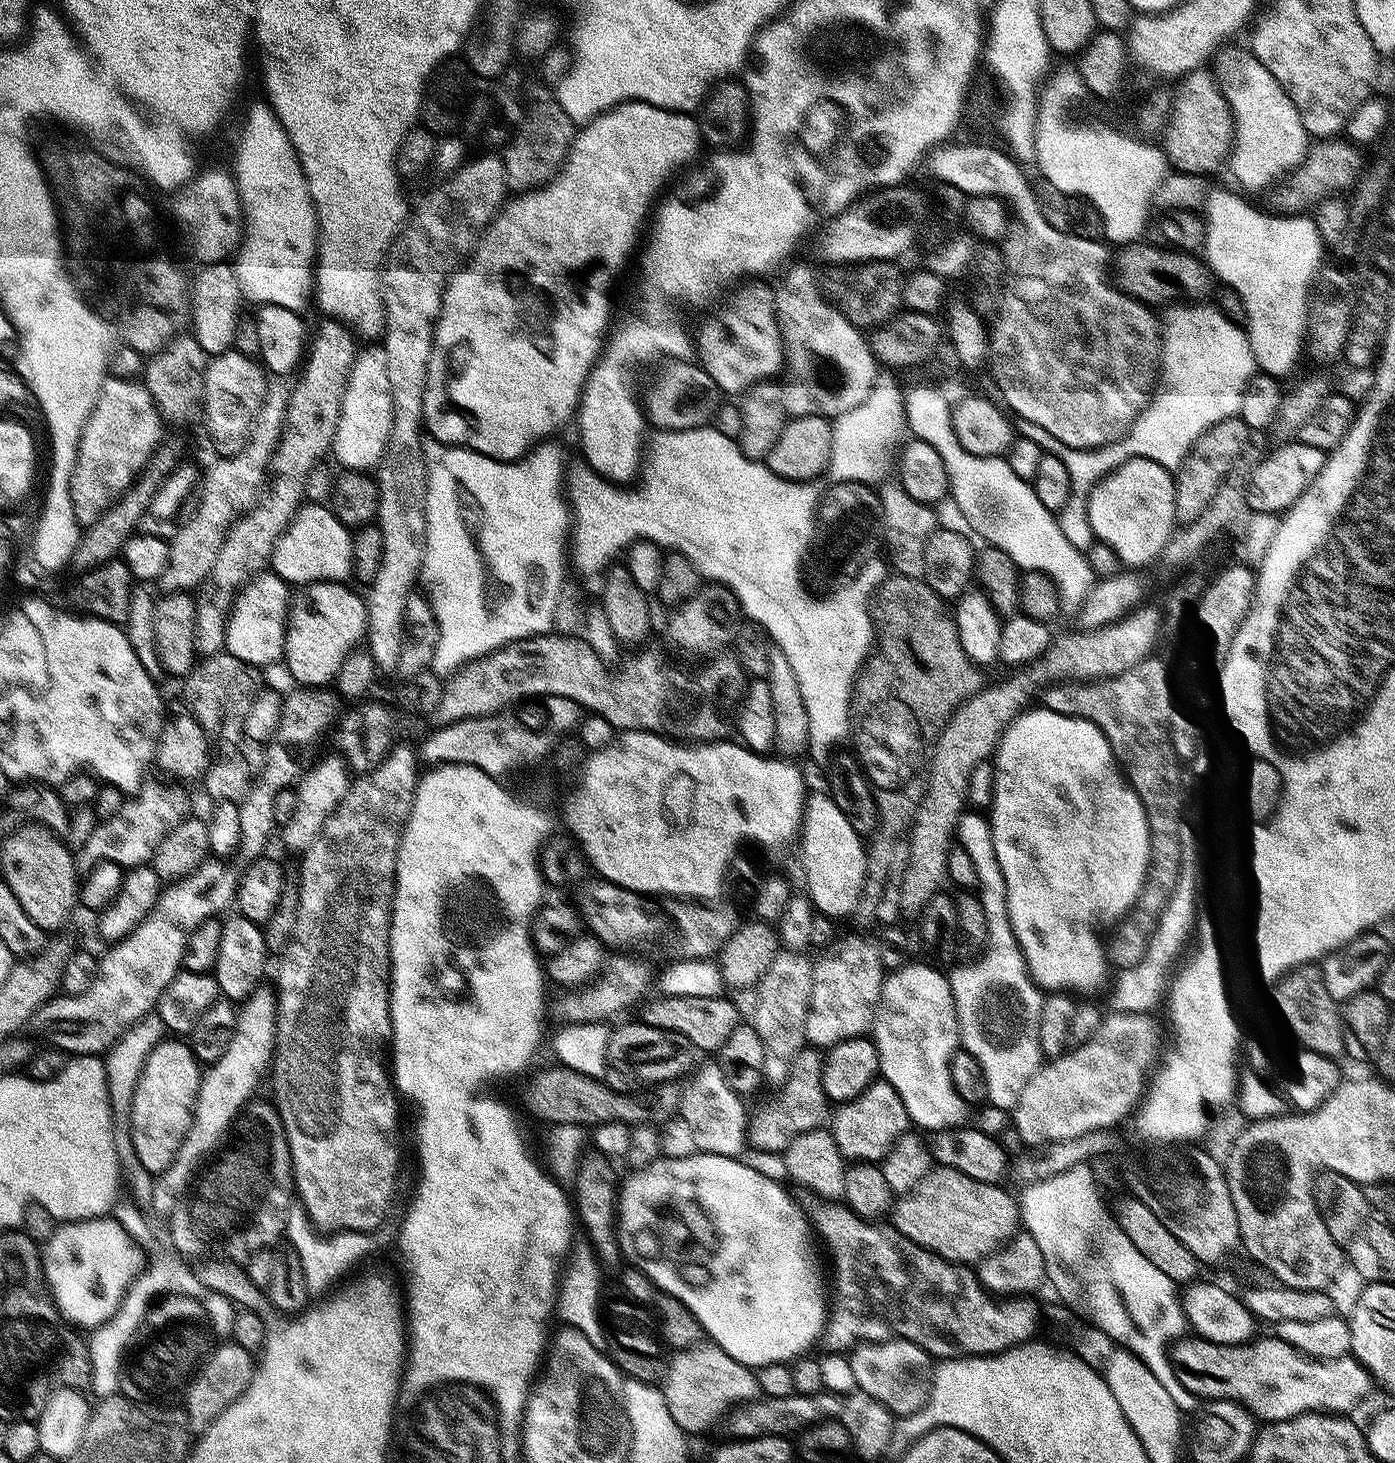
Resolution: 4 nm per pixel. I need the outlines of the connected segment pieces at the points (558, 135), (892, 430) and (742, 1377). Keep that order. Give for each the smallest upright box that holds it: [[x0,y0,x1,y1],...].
[[503,101,576,194],[830,374,905,486],[662,1342,761,1438]]

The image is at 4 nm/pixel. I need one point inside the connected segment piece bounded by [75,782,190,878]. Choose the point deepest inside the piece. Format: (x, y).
(130, 840)

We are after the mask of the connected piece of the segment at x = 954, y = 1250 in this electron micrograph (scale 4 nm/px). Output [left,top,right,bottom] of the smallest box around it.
[892,1167,1021,1266]

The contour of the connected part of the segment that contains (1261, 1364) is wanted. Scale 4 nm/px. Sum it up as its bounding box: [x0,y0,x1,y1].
[1170,1338,1374,1425]

